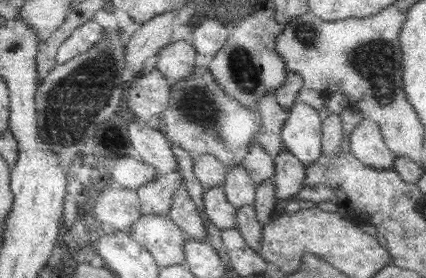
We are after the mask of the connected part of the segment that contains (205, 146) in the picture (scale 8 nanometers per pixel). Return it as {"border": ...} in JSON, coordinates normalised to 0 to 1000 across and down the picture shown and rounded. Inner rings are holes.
{"border":[[[458,237],[455,263],[439,288],[399,306],[397,385],[369,446],[404,518],[420,522],[437,547],[458,543],[505,561],[531,604],[538,604],[566,590],[582,554],[585,525],[596,511],[599,486],[610,464],[610,414],[601,396],[566,378],[533,342],[491,248]]]}

